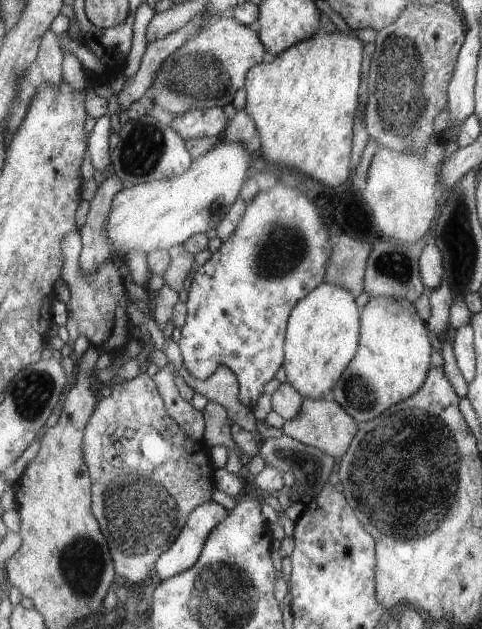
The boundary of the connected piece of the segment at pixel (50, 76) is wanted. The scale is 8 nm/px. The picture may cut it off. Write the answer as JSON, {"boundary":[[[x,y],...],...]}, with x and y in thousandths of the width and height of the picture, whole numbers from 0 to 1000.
{"boundary":[[[110,46],[93,52],[79,86],[77,97],[83,102],[89,127],[102,129],[102,135],[127,135],[127,126],[133,126],[133,86],[120,57]]]}

